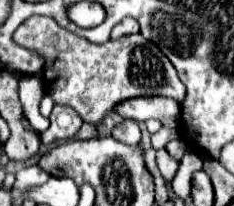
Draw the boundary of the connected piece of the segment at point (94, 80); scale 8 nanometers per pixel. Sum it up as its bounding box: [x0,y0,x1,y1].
[16,17,186,123]

